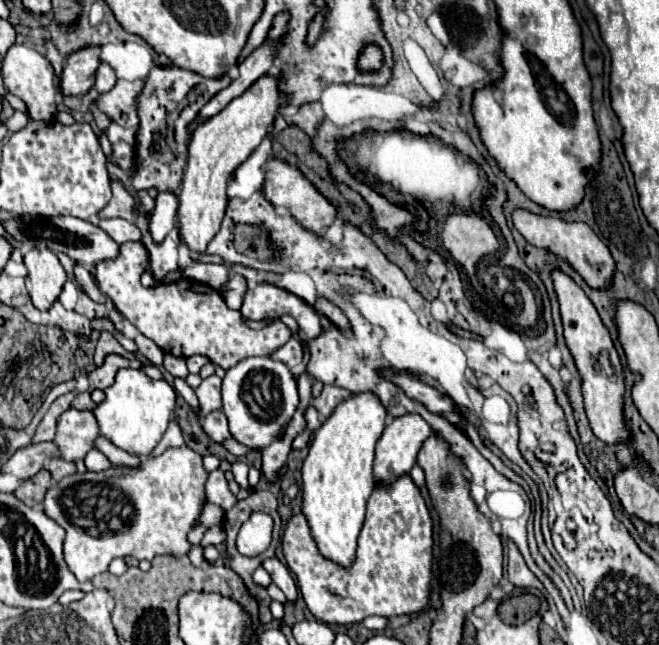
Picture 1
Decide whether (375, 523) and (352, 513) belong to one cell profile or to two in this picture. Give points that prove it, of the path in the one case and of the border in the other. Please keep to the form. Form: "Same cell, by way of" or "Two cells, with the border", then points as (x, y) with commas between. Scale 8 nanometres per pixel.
Two cells, with the border (355, 558), (357, 541), (365, 522), (368, 500), (376, 486)

